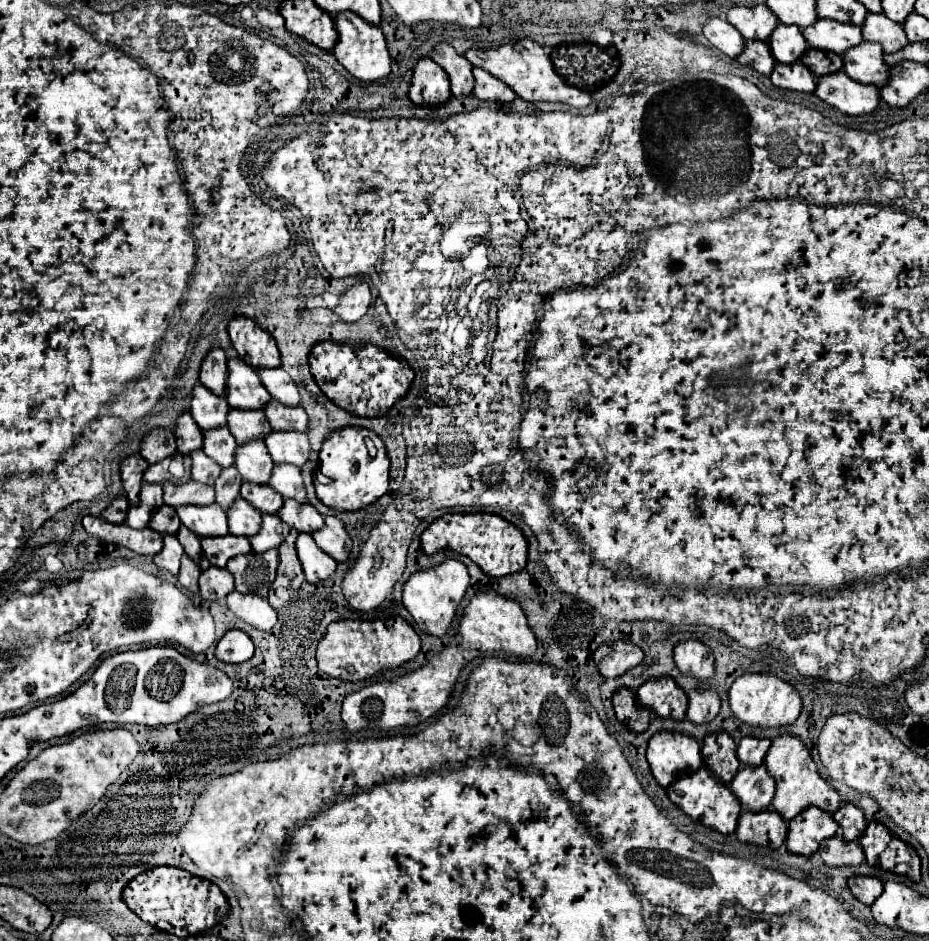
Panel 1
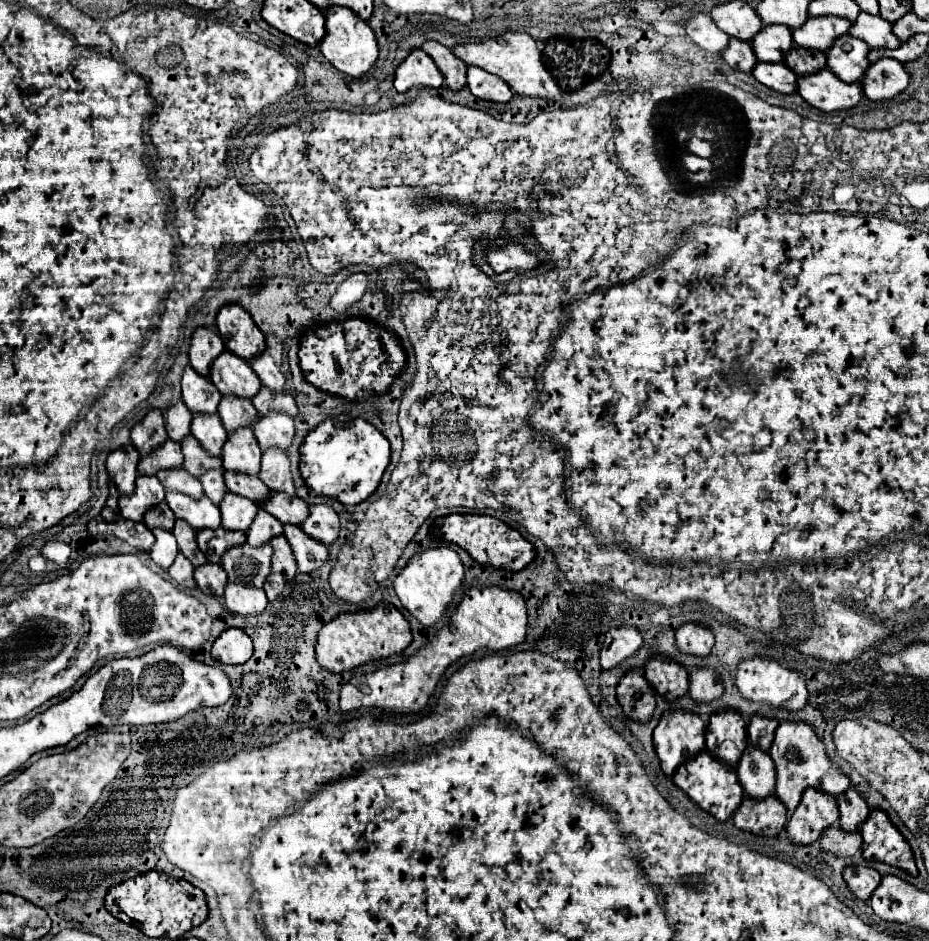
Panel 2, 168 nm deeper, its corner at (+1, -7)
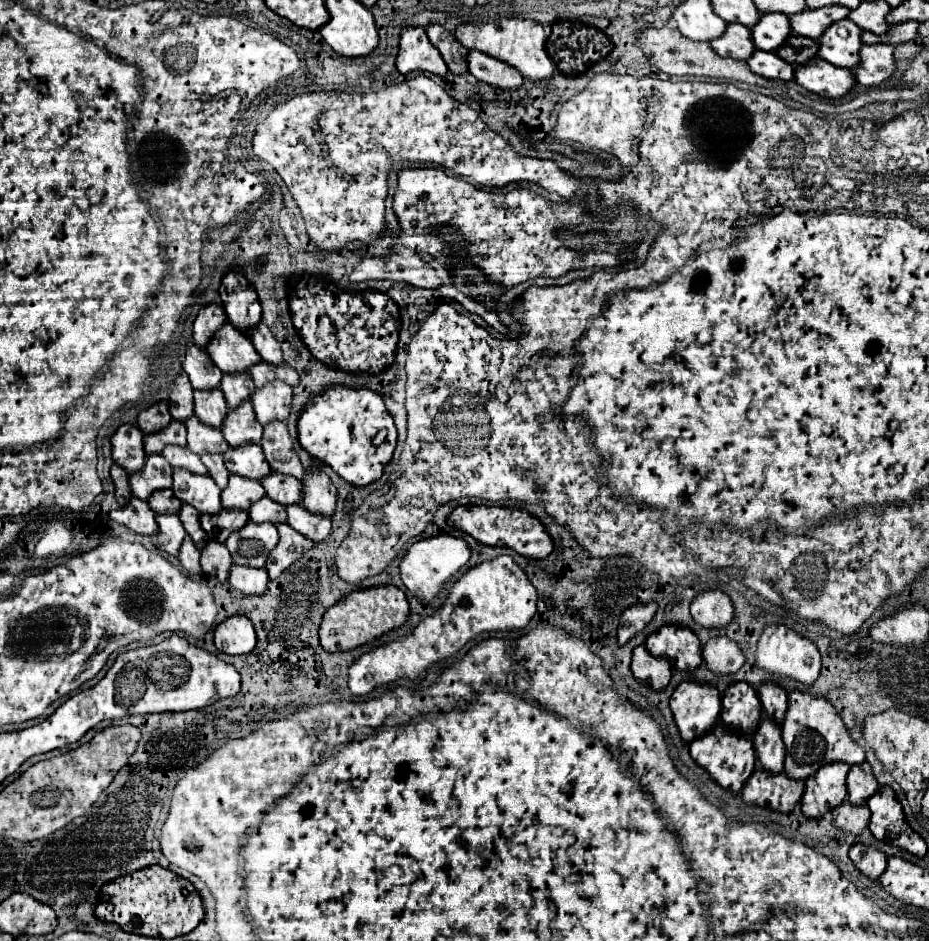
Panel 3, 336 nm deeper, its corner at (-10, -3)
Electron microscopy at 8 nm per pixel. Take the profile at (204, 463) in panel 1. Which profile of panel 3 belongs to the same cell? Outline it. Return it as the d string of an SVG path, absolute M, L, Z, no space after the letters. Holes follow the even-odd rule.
M198 417L186 419L186 429L188 429L188 449L196 455L202 455L202 453L222 455L228 449L226 439L222 437L222 431L200 423Z

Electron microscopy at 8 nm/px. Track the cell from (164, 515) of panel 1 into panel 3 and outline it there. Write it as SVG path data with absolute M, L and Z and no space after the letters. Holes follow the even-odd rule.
M164 489L158 493L152 493L148 499L148 505L154 513L162 515L162 513L178 513L178 509L182 507L182 501L178 501L172 493L172 489Z

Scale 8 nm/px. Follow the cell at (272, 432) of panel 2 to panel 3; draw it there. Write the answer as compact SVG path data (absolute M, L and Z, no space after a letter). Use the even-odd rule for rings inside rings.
M274 381L262 389L256 389L252 395L252 405L256 411L256 419L262 425L270 421L286 421L292 409L292 387L280 381Z

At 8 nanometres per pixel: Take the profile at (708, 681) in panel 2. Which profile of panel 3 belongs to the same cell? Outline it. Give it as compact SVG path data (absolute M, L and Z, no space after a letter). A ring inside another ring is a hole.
M728 637L710 639L702 647L702 657L704 657L706 667L714 675L732 675L744 665L744 655L740 647Z

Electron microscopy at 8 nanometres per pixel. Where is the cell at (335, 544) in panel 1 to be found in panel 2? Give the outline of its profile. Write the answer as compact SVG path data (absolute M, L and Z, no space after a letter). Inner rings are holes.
M309 505L309 517L299 527L325 545L339 537L339 517L331 505Z

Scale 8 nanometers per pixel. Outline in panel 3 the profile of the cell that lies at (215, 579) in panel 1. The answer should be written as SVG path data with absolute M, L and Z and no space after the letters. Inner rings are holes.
M210 541L210 543L204 547L204 551L202 551L200 565L202 565L202 571L204 571L208 577L216 577L218 581L226 581L228 575L230 575L232 557L230 557L226 545Z

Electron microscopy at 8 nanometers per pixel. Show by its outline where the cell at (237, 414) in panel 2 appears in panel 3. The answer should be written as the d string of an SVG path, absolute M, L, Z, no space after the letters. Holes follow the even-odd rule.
M234 373L234 375L224 375L222 377L222 393L228 401L228 407L234 409L238 405L242 405L242 401L250 401L252 393L254 393L254 381L250 377L250 373Z

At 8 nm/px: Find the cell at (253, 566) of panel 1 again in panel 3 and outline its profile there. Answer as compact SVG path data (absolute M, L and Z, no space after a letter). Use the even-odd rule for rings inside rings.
M248 523L226 539L226 547L236 565L266 567L270 551L278 545L278 529L272 523Z

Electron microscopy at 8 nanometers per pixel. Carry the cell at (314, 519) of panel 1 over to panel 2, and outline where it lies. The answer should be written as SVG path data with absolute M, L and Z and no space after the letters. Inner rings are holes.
M271 491L271 495L261 503L261 507L273 517L277 517L281 523L295 523L295 525L305 521L309 513L309 507L303 499L289 497L287 493L277 491Z

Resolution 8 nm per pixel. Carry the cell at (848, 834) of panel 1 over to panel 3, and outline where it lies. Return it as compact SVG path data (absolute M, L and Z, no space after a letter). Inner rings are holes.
M868 763L850 767L846 781L848 781L848 801L852 805L864 805L878 791L878 783Z

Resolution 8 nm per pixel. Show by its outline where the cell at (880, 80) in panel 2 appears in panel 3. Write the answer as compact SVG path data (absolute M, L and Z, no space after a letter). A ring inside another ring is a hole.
M862 45L860 67L854 71L854 77L860 85L876 87L888 81L896 69L894 47L892 45Z

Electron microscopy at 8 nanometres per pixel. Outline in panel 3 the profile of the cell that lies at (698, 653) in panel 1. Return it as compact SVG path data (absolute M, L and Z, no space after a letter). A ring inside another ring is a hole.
M704 591L692 601L690 613L698 625L706 629L716 629L716 627L726 627L732 621L734 607L726 593Z

